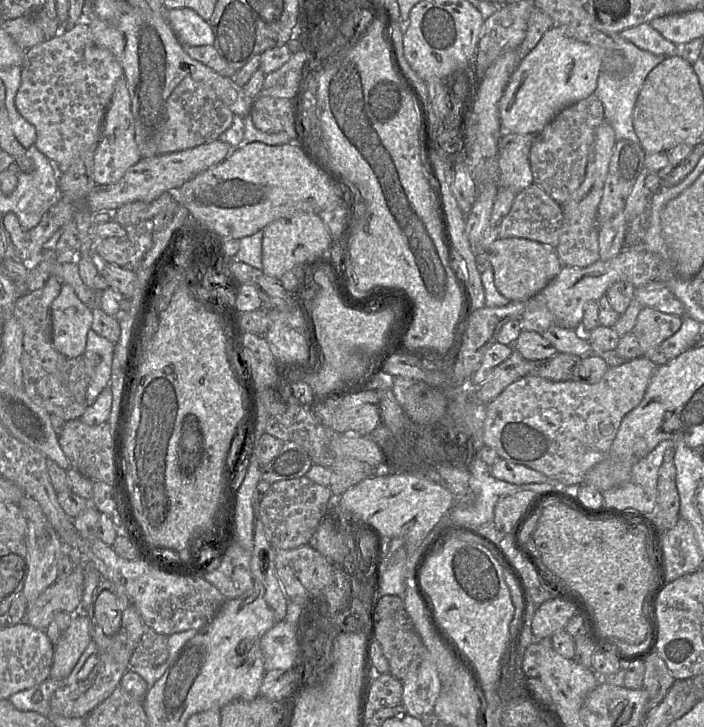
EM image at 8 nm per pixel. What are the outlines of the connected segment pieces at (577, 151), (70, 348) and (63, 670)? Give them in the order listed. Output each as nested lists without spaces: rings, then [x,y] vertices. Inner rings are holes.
[[[593,93],[562,109],[534,136],[529,152],[533,183],[559,204],[567,201],[584,180],[589,149],[604,120],[604,107]]]
[[[62,283],[59,295],[51,305],[52,342],[66,358],[84,354],[93,315],[72,286]]]
[[[74,614],[66,631],[53,645],[53,664],[50,679],[66,678],[92,640],[91,620],[87,615]]]

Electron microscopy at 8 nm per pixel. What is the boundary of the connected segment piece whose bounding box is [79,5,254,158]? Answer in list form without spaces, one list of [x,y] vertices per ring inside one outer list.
[[[129,5],[117,20],[86,18],[79,22],[87,23],[94,43],[111,51],[123,68],[135,123],[135,141],[143,158],[158,155],[158,144],[167,120],[167,100],[186,77],[210,85],[234,114],[243,118],[250,114],[254,99],[247,96],[233,78],[222,76],[191,58],[164,15],[149,15]]]

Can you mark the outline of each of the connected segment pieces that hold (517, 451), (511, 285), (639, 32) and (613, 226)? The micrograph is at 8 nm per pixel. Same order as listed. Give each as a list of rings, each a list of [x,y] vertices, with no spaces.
[[[637,357],[608,367],[600,381],[594,384],[577,380],[557,382],[525,375],[486,405],[484,445],[493,448],[500,458],[527,466],[566,486],[577,487],[583,484],[585,474],[607,457],[622,419],[642,401],[657,367],[646,357]]]
[[[497,238],[487,252],[495,286],[509,301],[532,298],[558,275],[563,266],[556,248],[524,238]]]
[[[649,23],[628,28],[619,33],[620,37],[636,45],[639,49],[655,55],[667,57],[681,55],[681,47],[664,38]]]
[[[623,212],[600,226],[598,237],[600,260],[611,259],[624,249],[626,230],[627,220]]]

